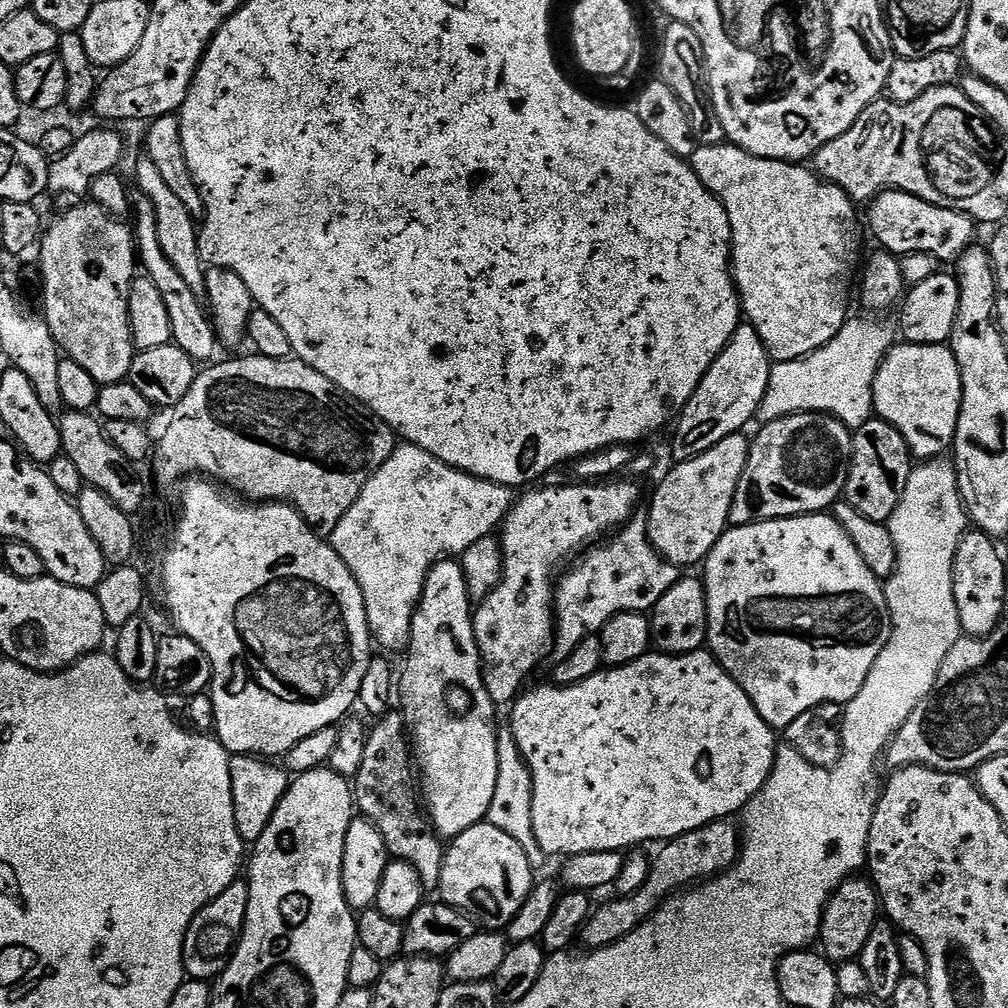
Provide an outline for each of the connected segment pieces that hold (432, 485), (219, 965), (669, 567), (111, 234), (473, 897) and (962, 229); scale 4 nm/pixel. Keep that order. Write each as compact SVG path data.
M407 442L397 443L396 451L393 452L392 457L370 477L366 482L366 486L362 486L354 506L350 506L350 510L346 510L346 514L340 519L338 526L330 534L330 543L333 550L342 558L342 562L346 562L346 566L354 574L354 578L362 590L362 598L366 606L366 618L368 619L368 630L372 633L375 643L379 647L381 644L382 647L389 648L392 652L401 651L400 653L403 653L409 647L412 616L415 614L420 596L423 594L423 586L427 580L428 569L441 558L452 558L457 554L462 554L470 546L474 546L474 542L478 542L484 536L493 535L503 525L504 517L508 515L513 503L513 493L505 488L503 484L495 484L489 480L459 472L457 468L452 468L450 465L442 463L438 458L426 454L426 450L422 450L413 444Z
M237 878L192 919L184 939L184 970L191 979L212 982L224 973L228 957L232 955L240 931L244 928L249 898L247 879Z
M647 515L633 516L609 540L612 540L609 544L600 542L589 547L555 581L554 656L556 660L566 658L566 654L572 653L578 642L582 642L587 636L597 635L606 626L606 622L610 622L610 618L618 614L651 613L662 598L662 594L666 594L670 586L674 586L682 579L681 569L669 560L665 560L648 541Z
M80 202L77 208L47 225L38 245L40 268L44 271L44 309L42 315L48 324L57 347L71 360L89 371L101 387L123 383L129 374L136 353L132 337L132 323L128 313L128 292L138 275L136 238L123 219L114 217L95 202Z
M481 822L470 826L447 845L438 885L439 899L459 912L468 913L485 929L504 930L531 894L532 876L534 869L522 846L510 834L498 830L498 826Z
M889 190L887 192L879 192L872 201L867 205L868 220L866 216L866 228L872 231L872 236L877 240L879 247L883 251L892 253L897 258L912 256L915 252L918 254L926 254L932 256L938 262L955 262L959 260L960 255L968 248L973 247L976 236L976 228L978 229L977 221L965 212L958 210L950 210L942 206L934 206L930 202L926 202L917 196L911 196L909 192L897 192Z

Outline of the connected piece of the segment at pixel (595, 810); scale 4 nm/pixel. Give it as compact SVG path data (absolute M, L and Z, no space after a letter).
M701 650L698 652L687 652L685 656L670 656L667 654L649 654L638 658L629 664L618 664L615 666L605 667L599 672L595 672L590 678L586 678L577 684L567 686L557 686L551 682L545 682L541 688L529 687L527 690L521 691L511 705L512 721L510 727L514 738L518 742L518 750L524 755L524 761L528 763L528 769L532 775L532 817L534 818L534 838L538 838L538 846L542 846L545 857L560 856L559 858L567 858L569 856L577 856L578 854L590 854L591 852L624 852L625 850L635 849L637 846L648 846L651 840L660 840L659 842L667 842L678 838L682 834L686 834L690 830L698 830L707 824L713 824L716 820L726 820L735 817L741 810L748 807L755 796L762 790L762 786L767 782L772 767L776 761L776 749L778 741L776 741L777 733L765 722L758 714L758 710L750 702L748 695L742 690L742 686L738 686L738 682L734 682L734 678L730 678L730 674L721 666L711 651Z

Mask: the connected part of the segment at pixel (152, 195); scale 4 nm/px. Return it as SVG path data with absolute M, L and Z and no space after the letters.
M140 158L136 164L136 184L140 187L139 191L148 196L154 206L154 218L158 218L158 242L162 242L162 254L170 258L170 266L174 266L174 270L182 274L182 282L190 286L194 295L206 297L206 264L200 258L197 221L186 210L186 206L182 206L182 201L175 196L174 190L166 186L162 174L158 174L158 166L154 166L154 162L150 162L147 158Z

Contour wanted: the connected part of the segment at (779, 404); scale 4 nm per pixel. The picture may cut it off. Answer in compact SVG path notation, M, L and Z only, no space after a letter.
M849 318L842 326L842 330L838 330L838 334L830 338L830 342L826 342L826 346L810 353L803 360L782 360L773 363L766 394L758 406L755 419L760 420L761 425L766 425L778 418L792 416L795 412L825 412L827 416L838 418L853 430L862 427L870 420L874 414L872 383L884 356L893 348L894 339L891 330L876 321L879 319L868 319L872 320Z

